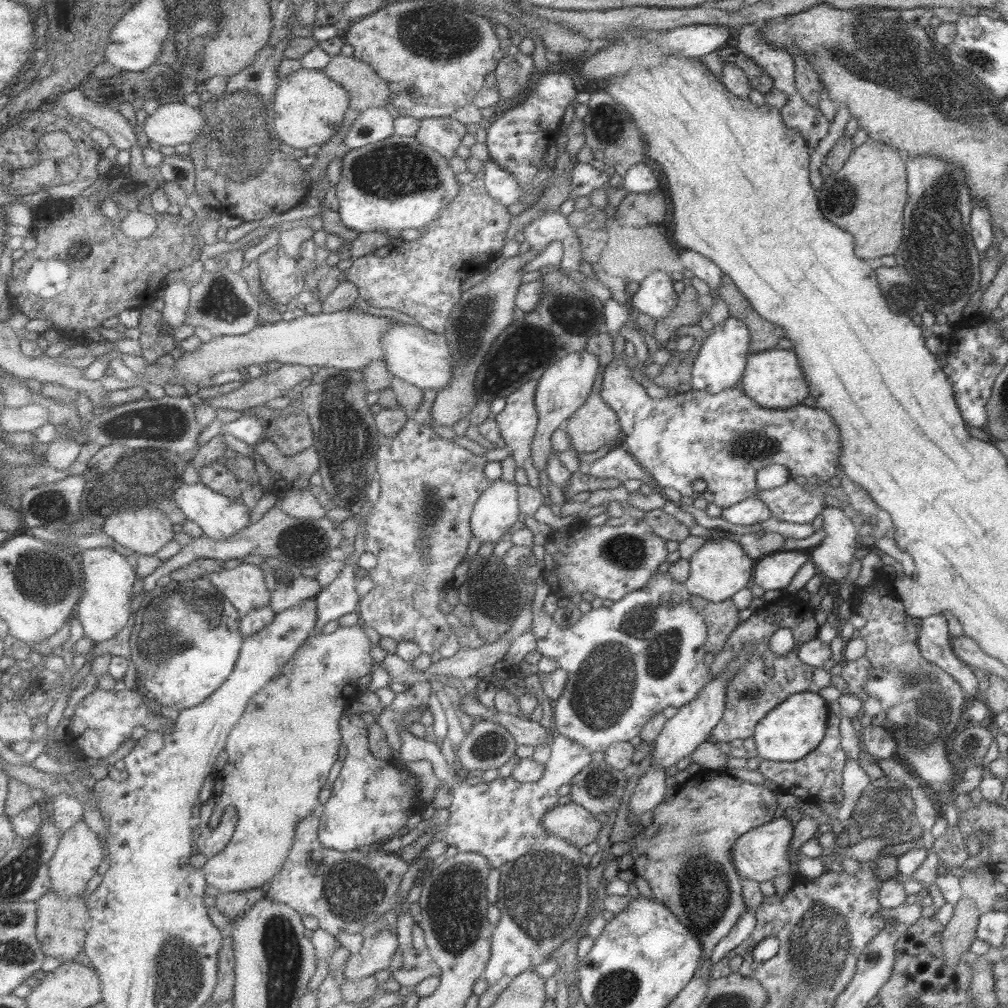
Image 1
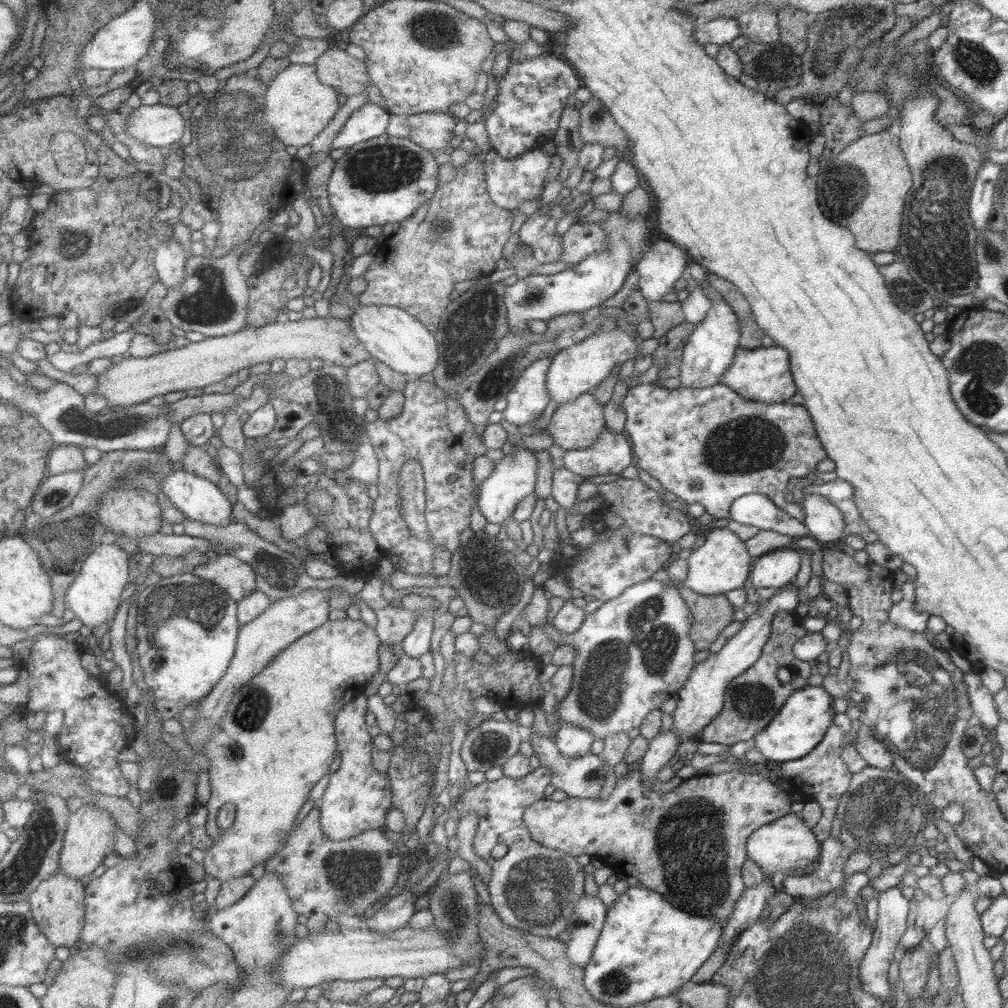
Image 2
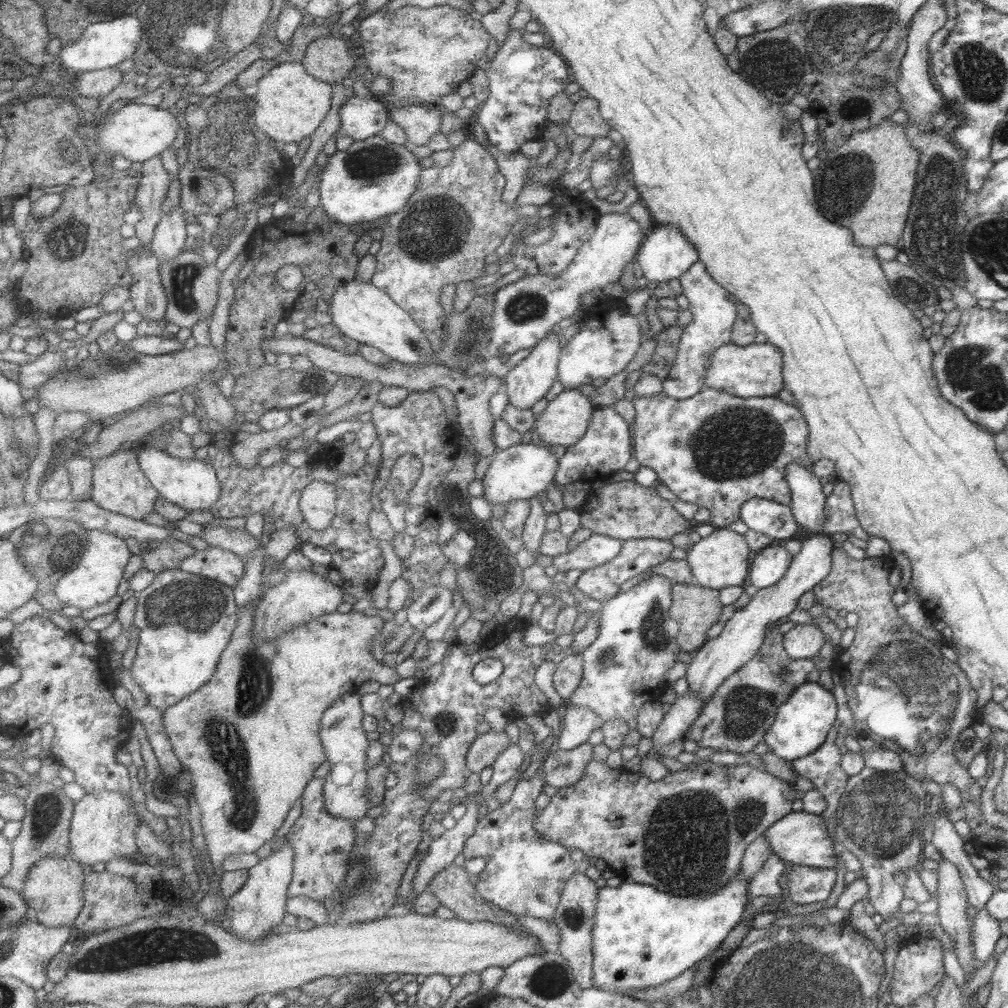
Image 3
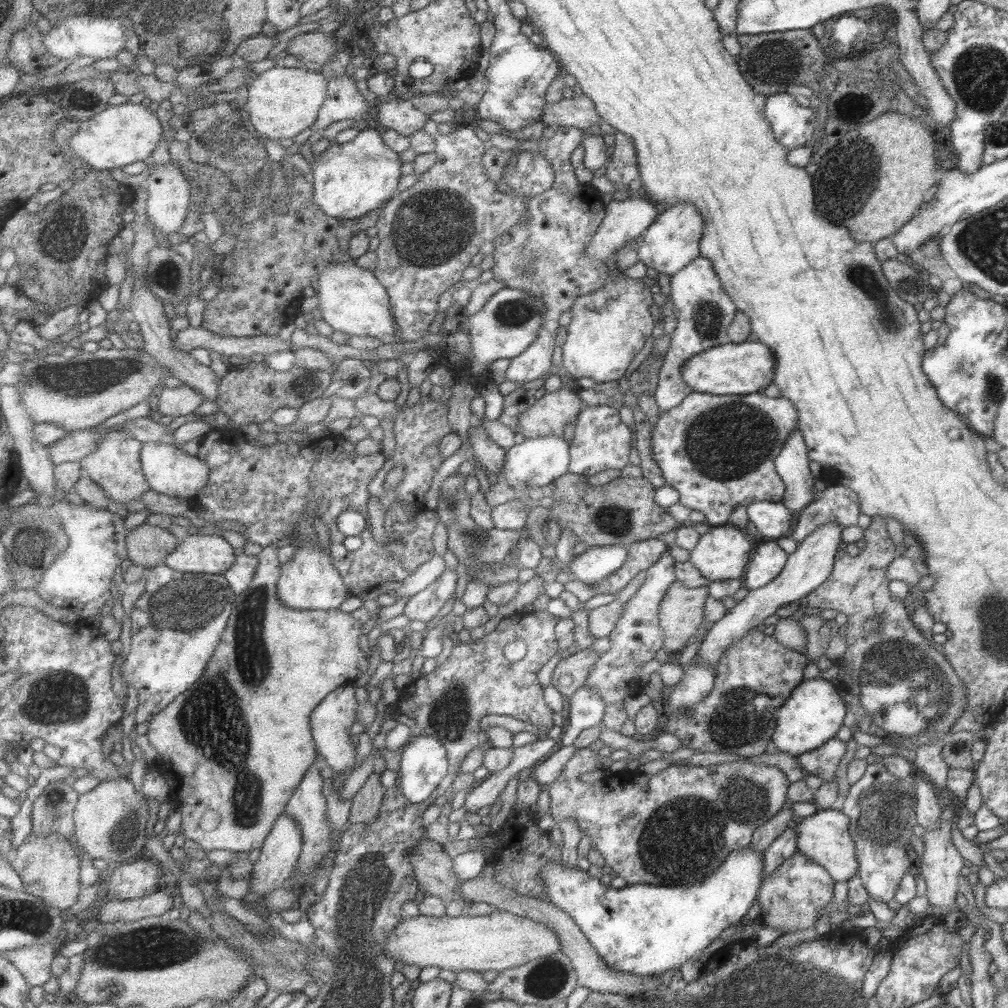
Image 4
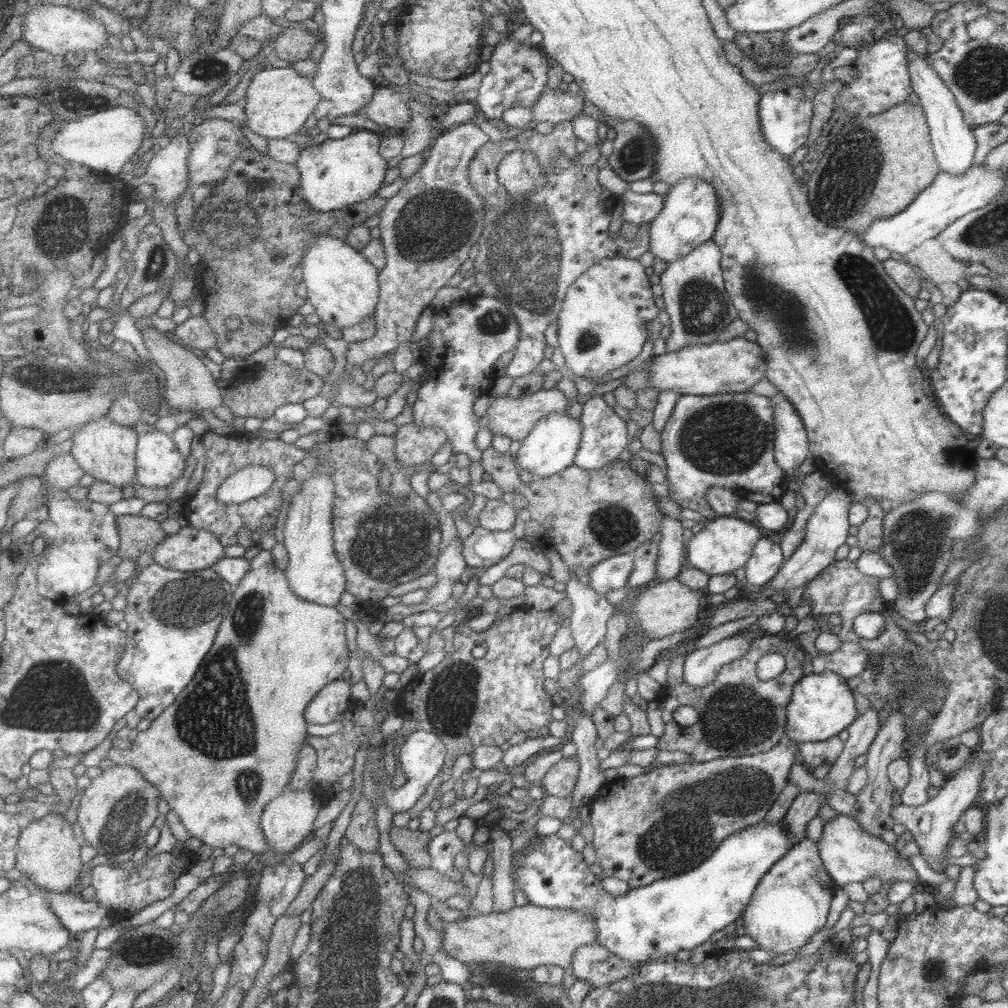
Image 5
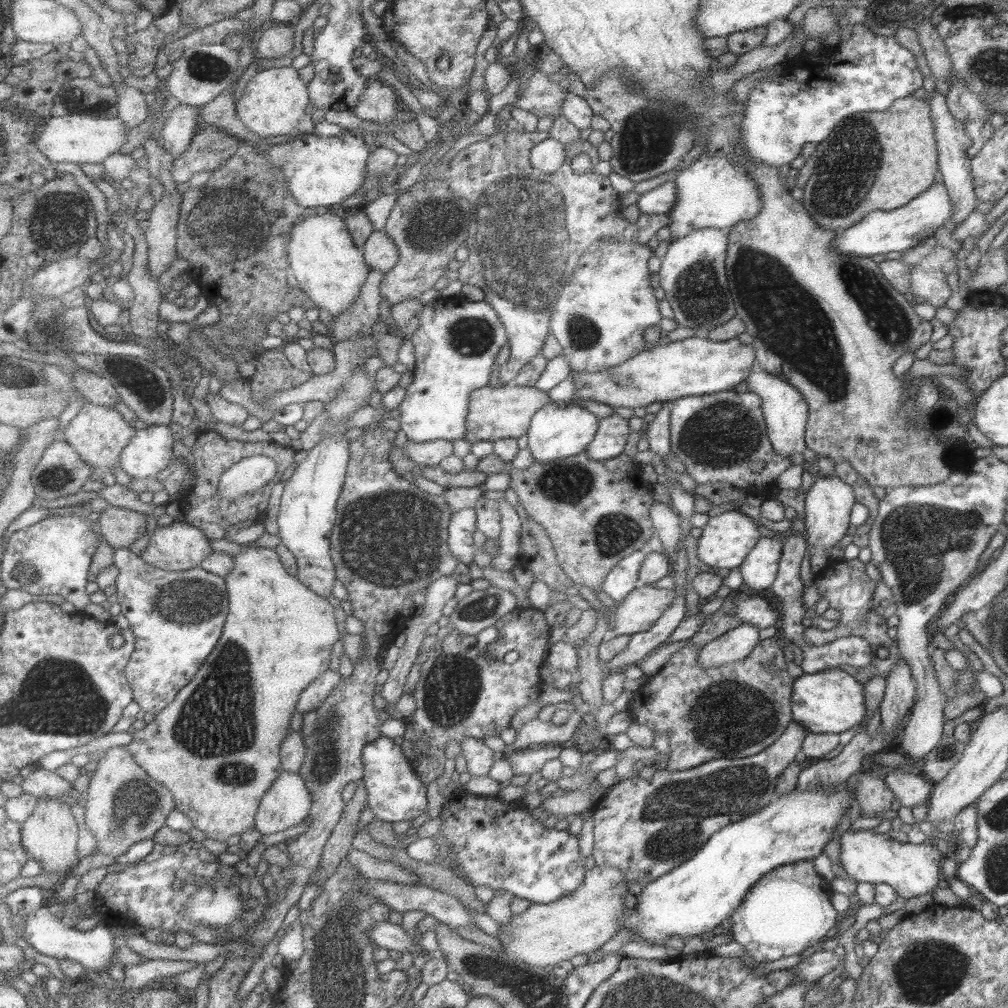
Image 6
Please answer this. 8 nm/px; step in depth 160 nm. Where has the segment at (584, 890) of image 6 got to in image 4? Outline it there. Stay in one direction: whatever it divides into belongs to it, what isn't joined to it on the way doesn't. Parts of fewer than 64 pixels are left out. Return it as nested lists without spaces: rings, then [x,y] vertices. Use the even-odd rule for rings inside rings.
[[[507,911],[478,916],[462,913],[457,917],[419,914],[403,918],[394,933],[387,942],[386,954],[396,962],[417,966],[421,970],[428,966],[439,966],[455,973],[464,970],[495,970],[500,973],[562,950],[558,934],[553,929]]]

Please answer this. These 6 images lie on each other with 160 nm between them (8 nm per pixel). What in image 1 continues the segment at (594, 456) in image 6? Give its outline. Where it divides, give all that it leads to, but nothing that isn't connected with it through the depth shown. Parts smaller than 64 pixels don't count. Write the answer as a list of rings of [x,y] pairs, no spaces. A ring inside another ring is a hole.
[[[622,443],[607,452],[605,456],[591,463],[579,461],[577,468],[583,474],[590,474],[595,478],[609,480],[611,478],[617,481],[625,482],[629,478],[636,478],[642,484],[652,486],[652,490],[660,491],[656,482],[649,476],[648,472],[641,469],[639,464],[627,453]]]

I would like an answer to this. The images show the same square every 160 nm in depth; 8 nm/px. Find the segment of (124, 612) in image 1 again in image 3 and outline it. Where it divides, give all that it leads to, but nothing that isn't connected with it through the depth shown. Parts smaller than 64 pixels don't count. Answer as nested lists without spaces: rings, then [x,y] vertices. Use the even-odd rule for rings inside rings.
[[[88,530],[87,540],[87,547],[80,563],[59,581],[56,588],[56,595],[65,606],[75,606],[81,611],[105,604],[117,596],[129,558],[133,556],[125,539],[116,534],[102,530]]]

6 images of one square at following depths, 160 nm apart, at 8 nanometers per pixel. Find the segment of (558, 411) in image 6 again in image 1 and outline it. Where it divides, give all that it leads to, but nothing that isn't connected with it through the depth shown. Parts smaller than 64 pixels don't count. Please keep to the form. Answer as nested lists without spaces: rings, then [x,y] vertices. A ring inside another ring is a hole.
[[[494,480],[494,485],[479,498],[472,516],[472,533],[480,541],[497,544],[504,538],[503,532],[517,522],[518,491],[514,483]]]

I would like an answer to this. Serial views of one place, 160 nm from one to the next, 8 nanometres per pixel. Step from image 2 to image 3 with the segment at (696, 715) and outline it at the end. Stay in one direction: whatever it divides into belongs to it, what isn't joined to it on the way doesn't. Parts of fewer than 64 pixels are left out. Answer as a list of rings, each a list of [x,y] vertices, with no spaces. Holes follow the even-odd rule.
[[[827,534],[809,535],[801,542],[800,550],[792,556],[785,574],[775,584],[758,589],[749,602],[738,608],[727,620],[719,635],[706,639],[703,646],[691,654],[691,663],[686,666],[685,681],[688,690],[695,693],[703,705],[727,677],[751,661],[751,657],[757,653],[763,642],[767,628],[779,618],[793,612],[799,597],[807,590],[812,590],[815,584],[825,578],[831,566],[830,552],[833,550],[831,544],[832,539]]]

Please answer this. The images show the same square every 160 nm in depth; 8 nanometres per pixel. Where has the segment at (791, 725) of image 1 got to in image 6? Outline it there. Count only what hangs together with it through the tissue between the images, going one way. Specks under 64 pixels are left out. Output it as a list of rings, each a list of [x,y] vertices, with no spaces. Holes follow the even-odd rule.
[[[826,669],[817,673],[805,674],[794,679],[790,710],[792,720],[803,726],[807,733],[839,733],[860,724],[866,709],[864,687],[861,687],[849,674],[840,669]]]

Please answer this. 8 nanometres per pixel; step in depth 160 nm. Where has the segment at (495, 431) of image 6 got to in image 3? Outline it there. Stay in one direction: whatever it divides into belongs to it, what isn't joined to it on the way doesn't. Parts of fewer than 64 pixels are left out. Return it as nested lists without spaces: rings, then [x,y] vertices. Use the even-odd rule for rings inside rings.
[[[563,389],[534,421],[533,431],[550,446],[573,446],[585,434],[595,405],[577,389]]]

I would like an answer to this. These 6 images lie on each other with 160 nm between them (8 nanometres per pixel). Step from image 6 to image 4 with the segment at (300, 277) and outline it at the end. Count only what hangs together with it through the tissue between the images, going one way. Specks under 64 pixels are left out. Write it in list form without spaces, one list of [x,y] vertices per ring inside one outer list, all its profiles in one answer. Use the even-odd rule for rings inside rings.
[[[357,262],[331,263],[319,275],[319,309],[323,319],[334,331],[350,336],[377,336],[385,344],[398,340],[399,326],[391,308],[391,297],[382,281],[371,269],[363,269]]]

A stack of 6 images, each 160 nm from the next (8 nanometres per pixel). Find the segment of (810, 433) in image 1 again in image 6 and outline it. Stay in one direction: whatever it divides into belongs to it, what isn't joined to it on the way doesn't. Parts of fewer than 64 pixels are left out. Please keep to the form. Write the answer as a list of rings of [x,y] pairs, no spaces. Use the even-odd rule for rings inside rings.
[[[725,390],[721,392],[715,392],[713,394],[703,394],[699,396],[682,396],[681,398],[672,400],[670,402],[670,450],[671,452],[683,463],[685,466],[685,472],[696,484],[705,484],[707,482],[726,482],[731,486],[736,486],[737,488],[742,488],[747,495],[761,495],[763,497],[767,496],[776,488],[776,478],[787,468],[791,467],[792,464],[785,457],[781,457],[773,453],[771,443],[769,442],[767,433],[766,433],[766,424],[764,421],[764,416],[760,407],[761,399],[758,396],[749,390],[743,392],[736,392],[734,390]],[[753,462],[763,462],[763,469],[760,472],[753,472],[751,470],[751,465]]]

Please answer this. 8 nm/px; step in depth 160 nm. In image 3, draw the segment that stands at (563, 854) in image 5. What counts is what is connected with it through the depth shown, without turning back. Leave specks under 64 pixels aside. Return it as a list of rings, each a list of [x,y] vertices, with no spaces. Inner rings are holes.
[[[737,874],[715,892],[701,896],[671,896],[659,892],[647,884],[637,884],[631,879],[624,880],[618,886],[598,888],[594,921],[591,931],[592,950],[592,986],[625,995],[631,990],[645,990],[671,980],[696,966],[699,960],[707,958],[725,939],[729,930],[739,922],[741,912],[747,906],[747,880]]]

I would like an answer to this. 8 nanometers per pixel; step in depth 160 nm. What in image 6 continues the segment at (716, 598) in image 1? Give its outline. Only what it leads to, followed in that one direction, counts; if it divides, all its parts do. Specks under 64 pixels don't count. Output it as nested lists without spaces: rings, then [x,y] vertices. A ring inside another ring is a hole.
[[[739,510],[724,511],[709,517],[702,527],[702,532],[696,541],[696,555],[699,562],[711,568],[738,568],[755,546],[760,537],[757,531],[757,521],[747,517]]]

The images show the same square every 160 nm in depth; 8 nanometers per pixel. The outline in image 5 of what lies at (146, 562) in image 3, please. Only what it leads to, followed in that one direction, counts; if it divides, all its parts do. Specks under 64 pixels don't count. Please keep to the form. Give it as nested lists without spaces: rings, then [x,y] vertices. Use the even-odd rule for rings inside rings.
[[[119,515],[119,530],[122,540],[118,556],[124,560],[139,558],[143,552],[153,554],[168,537],[167,532],[155,519],[137,515]]]

